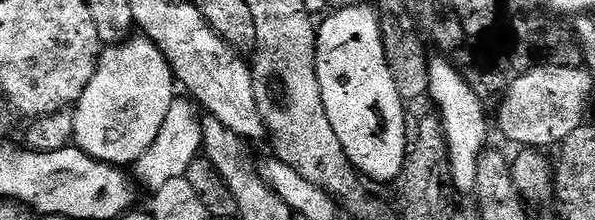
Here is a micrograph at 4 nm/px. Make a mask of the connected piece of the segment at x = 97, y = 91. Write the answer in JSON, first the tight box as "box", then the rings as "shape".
{"box":[73,36,175,164],"shape":[[[132,36],[118,46],[106,47],[99,55],[99,69],[93,80],[89,80],[89,88],[85,88],[73,106],[74,145],[91,158],[134,164],[149,144],[157,140],[157,132],[161,132],[161,124],[165,124],[169,104],[173,104],[175,97],[175,73],[149,39]]]}

